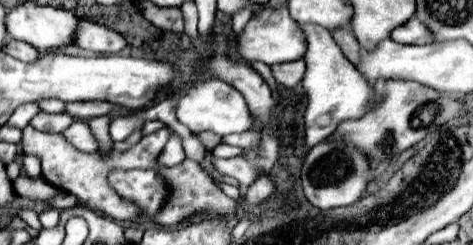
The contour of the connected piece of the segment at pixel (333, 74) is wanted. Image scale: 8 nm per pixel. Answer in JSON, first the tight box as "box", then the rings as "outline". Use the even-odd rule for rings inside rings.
{"box":[302,23,380,147],"outline":[[[308,23],[308,25],[302,25],[302,31],[306,33],[306,39],[308,39],[308,49],[304,55],[308,69],[306,69],[306,75],[302,81],[306,95],[308,95],[308,107],[304,113],[306,145],[314,147],[322,139],[330,137],[342,121],[364,117],[370,109],[374,109],[380,103],[380,99],[378,99],[374,87],[344,57],[344,53],[336,45],[336,41],[328,29]]]}

